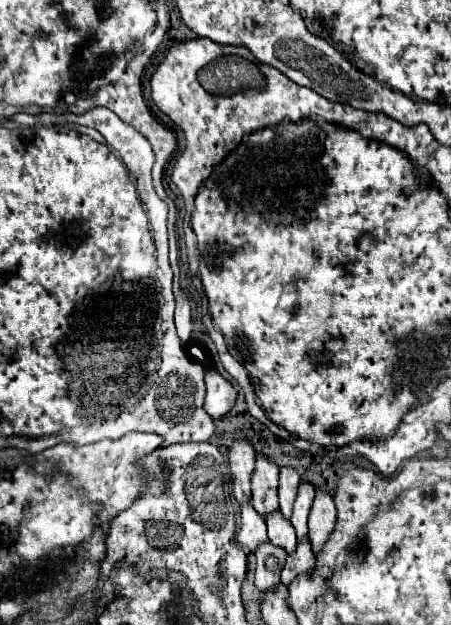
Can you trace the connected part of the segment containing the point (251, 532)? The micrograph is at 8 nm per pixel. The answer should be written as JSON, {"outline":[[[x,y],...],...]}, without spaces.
{"outline":[[[252,504],[242,506],[242,526],[234,538],[238,544],[248,548],[250,552],[256,552],[260,544],[268,542],[266,536],[266,522],[258,516]]]}

